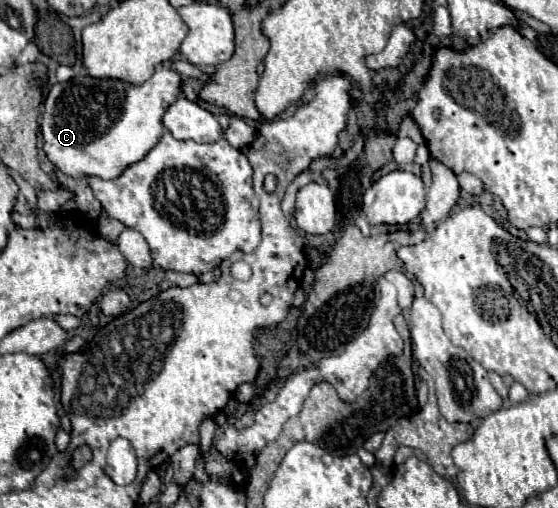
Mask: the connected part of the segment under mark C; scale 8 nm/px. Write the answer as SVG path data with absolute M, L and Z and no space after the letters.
M168 66L158 68L152 78L148 78L142 86L132 86L120 80L96 80L90 76L76 76L70 82L62 82L52 86L42 112L42 148L48 160L66 176L84 178L84 176L100 176L100 178L118 178L126 166L140 162L160 140L164 126L162 114L180 94L180 74Z

